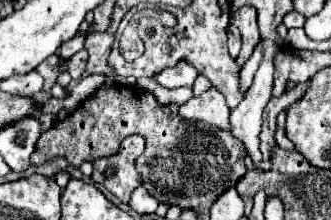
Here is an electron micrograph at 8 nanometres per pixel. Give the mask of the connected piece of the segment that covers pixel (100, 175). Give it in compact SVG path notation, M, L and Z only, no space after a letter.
M129 136L121 144L121 152L117 156L97 158L93 162L91 180L95 184L103 184L121 202L129 202L131 192L141 184L135 170L135 158L143 152L143 144L145 142L141 136Z

